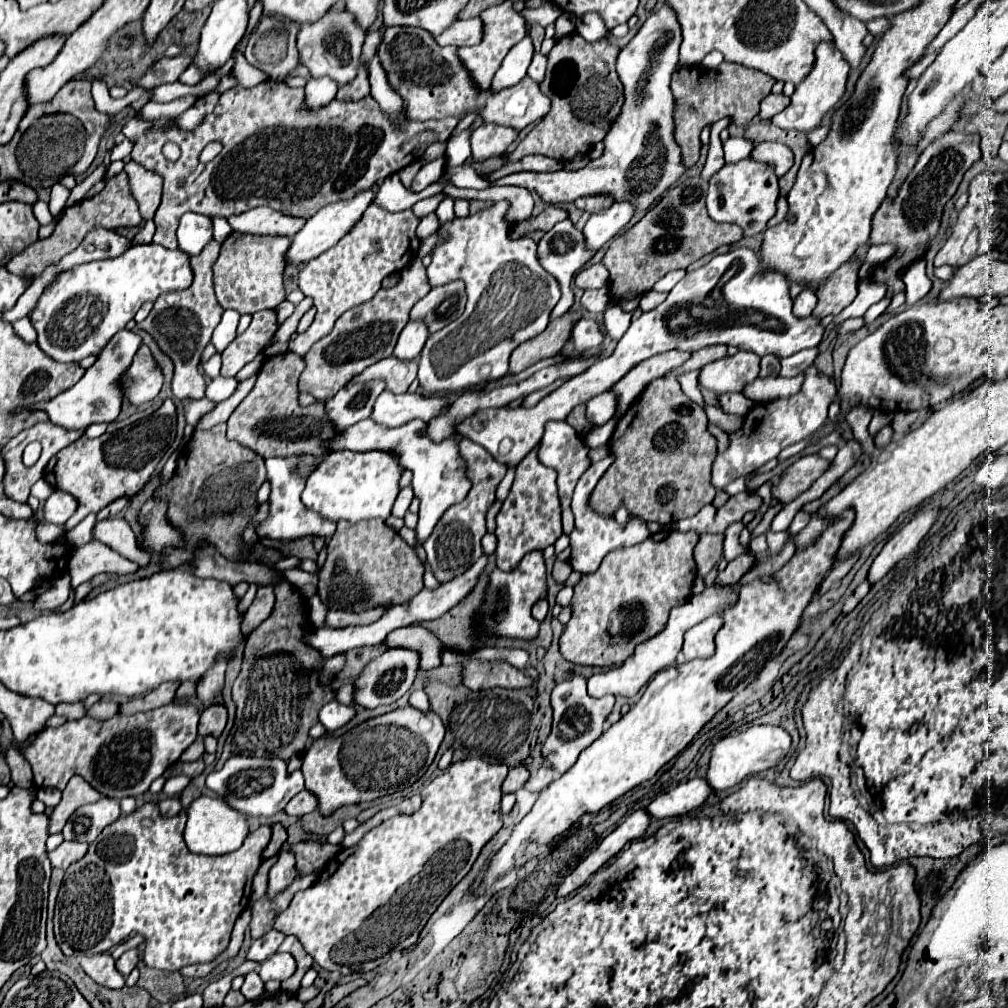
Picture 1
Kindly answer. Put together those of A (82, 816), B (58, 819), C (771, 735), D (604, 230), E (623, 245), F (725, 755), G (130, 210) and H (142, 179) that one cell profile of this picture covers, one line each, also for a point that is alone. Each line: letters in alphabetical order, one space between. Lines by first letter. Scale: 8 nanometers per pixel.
A
B
C F
D
E
G
H

